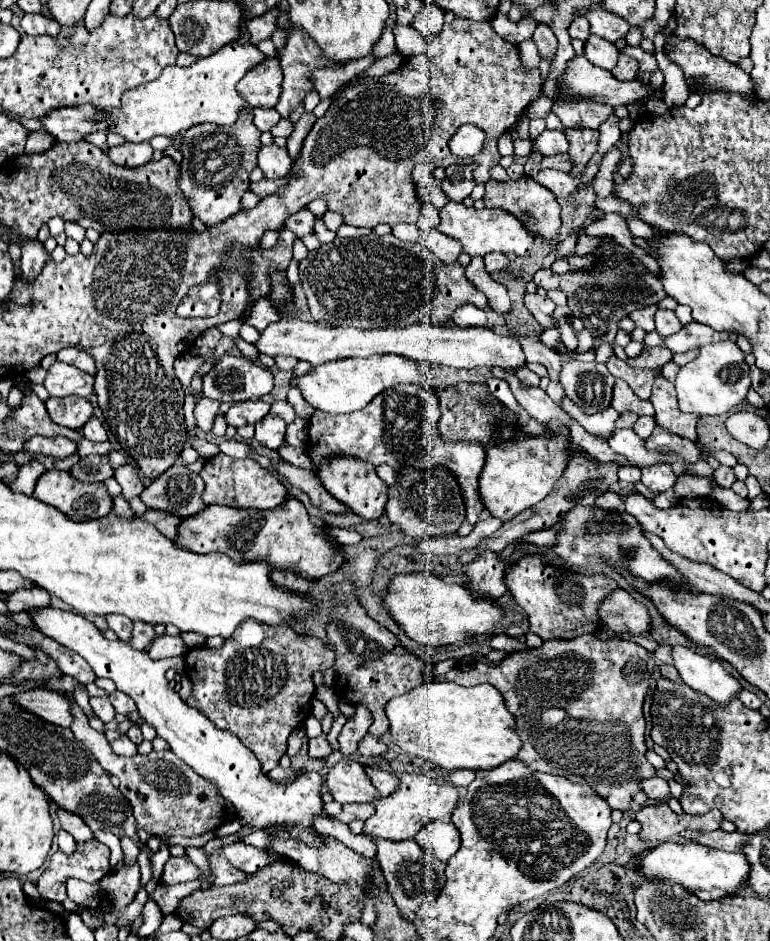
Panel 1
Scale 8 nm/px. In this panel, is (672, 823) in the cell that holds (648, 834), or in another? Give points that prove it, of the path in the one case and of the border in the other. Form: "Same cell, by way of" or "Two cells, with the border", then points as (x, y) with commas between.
Same cell, by way of (660, 832)

